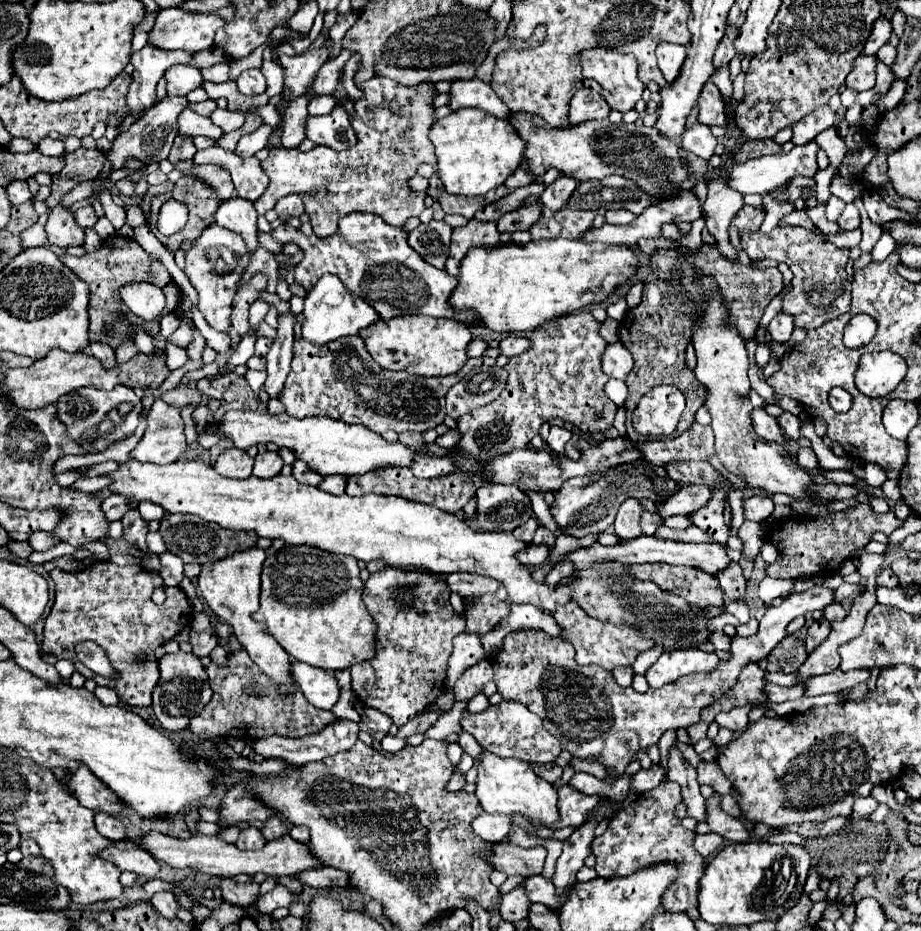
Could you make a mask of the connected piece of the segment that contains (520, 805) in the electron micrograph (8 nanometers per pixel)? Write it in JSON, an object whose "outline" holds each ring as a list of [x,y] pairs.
{"outline":[[[487,750],[481,752],[479,762],[481,764],[477,766],[475,794],[477,794],[485,812],[489,812],[489,814],[499,812],[499,814],[507,814],[507,816],[511,816],[513,812],[519,812],[519,814],[531,818],[537,828],[551,826],[559,818],[557,790],[547,780],[539,778],[533,772],[529,762],[519,760],[519,758],[501,758],[501,756],[495,756]]]}

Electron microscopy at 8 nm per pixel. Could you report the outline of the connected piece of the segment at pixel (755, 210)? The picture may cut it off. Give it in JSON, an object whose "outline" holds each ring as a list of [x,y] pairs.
{"outline":[[[743,206],[737,216],[733,218],[733,224],[737,228],[747,228],[747,230],[759,230],[765,218],[765,210],[761,206]]]}

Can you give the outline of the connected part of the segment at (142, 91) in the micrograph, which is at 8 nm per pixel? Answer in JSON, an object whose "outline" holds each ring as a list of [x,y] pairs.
{"outline":[[[145,44],[141,50],[133,52],[131,64],[135,66],[127,94],[127,104],[131,114],[145,112],[155,100],[155,86],[163,78],[163,74],[177,64],[191,64],[193,52],[185,50],[159,50],[157,46]]]}

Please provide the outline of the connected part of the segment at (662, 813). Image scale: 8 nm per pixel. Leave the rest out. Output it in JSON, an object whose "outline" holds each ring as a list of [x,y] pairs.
{"outline":[[[663,782],[655,790],[639,796],[629,806],[621,808],[615,818],[609,822],[607,830],[593,840],[591,852],[597,858],[597,874],[603,878],[633,874],[641,868],[659,862],[675,862],[679,866],[679,878],[671,884],[671,888],[663,896],[663,904],[667,910],[693,910],[697,906],[697,892],[699,892],[699,878],[705,870],[705,858],[695,852],[693,840],[695,832],[685,830],[681,820],[675,816],[675,806],[681,802],[679,784],[677,782]]]}

